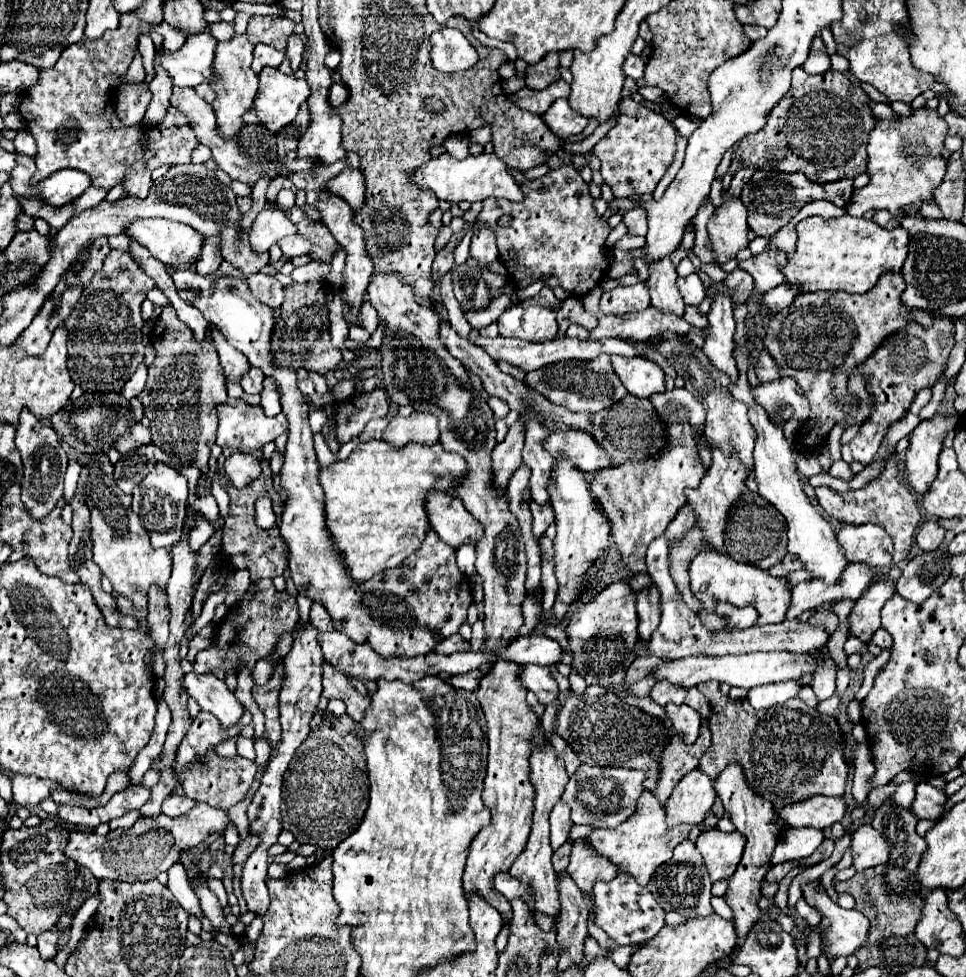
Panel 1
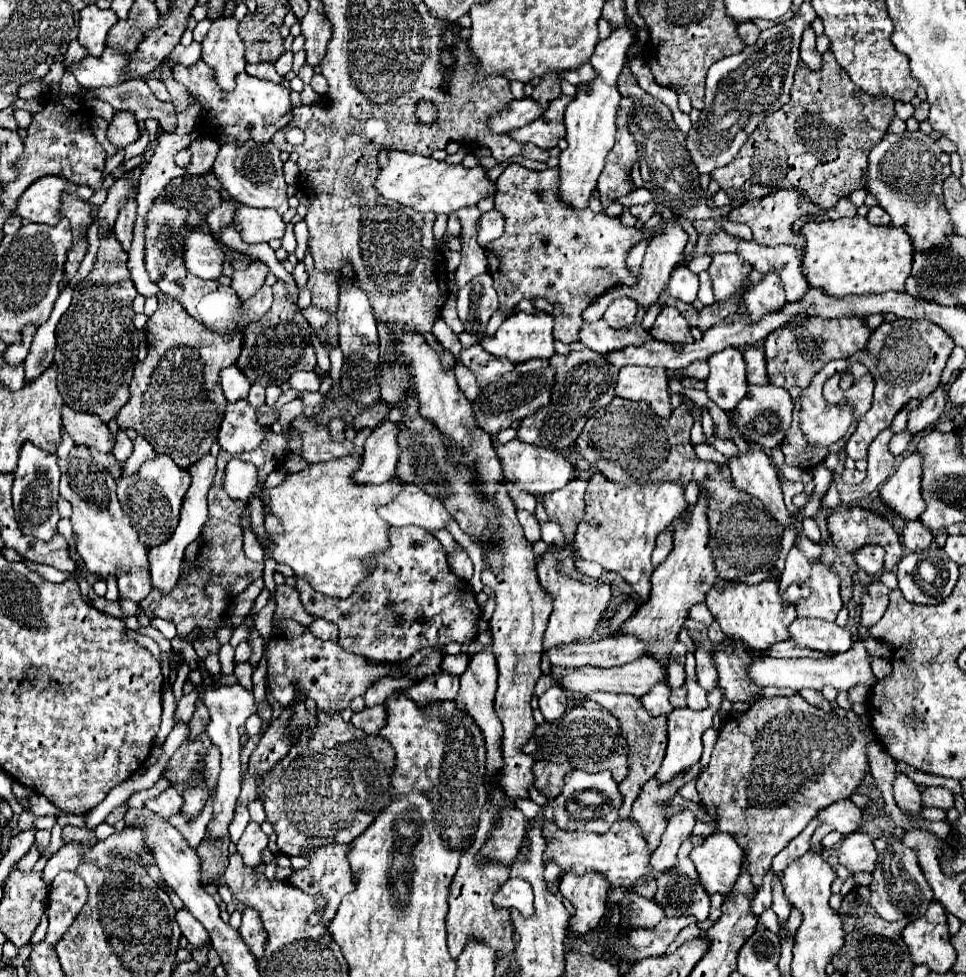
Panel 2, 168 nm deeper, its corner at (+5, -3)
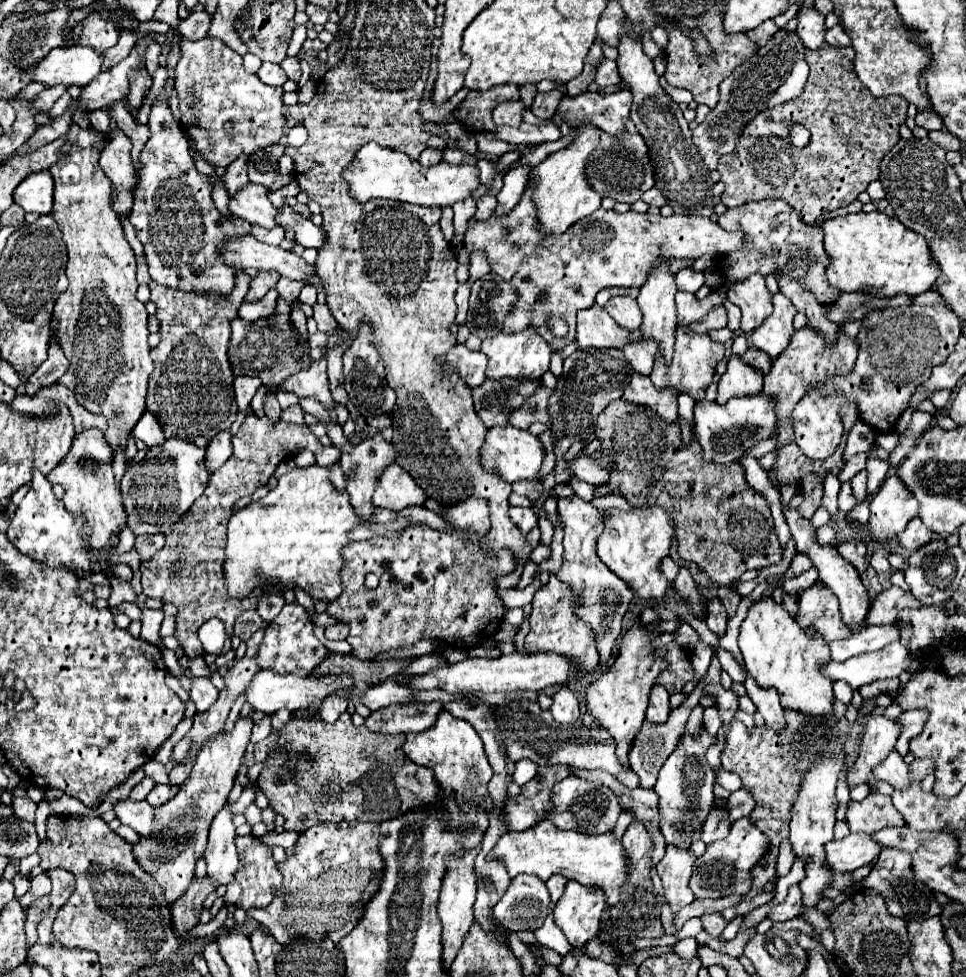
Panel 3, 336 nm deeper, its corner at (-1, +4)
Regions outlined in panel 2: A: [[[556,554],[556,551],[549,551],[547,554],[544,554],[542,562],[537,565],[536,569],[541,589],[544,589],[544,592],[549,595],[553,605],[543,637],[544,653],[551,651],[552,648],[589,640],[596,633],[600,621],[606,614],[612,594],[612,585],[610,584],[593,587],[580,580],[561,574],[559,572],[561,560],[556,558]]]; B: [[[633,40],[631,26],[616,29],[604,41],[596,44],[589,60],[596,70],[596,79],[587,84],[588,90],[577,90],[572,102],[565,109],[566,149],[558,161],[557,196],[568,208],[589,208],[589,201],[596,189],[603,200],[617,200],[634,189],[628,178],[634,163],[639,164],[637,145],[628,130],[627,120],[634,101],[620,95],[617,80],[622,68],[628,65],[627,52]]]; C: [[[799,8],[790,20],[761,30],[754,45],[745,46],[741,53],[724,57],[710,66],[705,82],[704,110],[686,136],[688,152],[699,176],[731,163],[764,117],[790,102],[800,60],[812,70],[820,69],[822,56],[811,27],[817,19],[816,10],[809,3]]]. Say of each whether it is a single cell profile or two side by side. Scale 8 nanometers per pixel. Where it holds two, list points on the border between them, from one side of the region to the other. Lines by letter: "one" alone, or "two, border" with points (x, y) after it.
A: one
B: two, border (622, 98), (616, 110), (614, 142), (607, 152), (605, 165), (597, 179), (597, 188)
C: two, border (810, 26), (801, 33), (798, 47), (800, 59)

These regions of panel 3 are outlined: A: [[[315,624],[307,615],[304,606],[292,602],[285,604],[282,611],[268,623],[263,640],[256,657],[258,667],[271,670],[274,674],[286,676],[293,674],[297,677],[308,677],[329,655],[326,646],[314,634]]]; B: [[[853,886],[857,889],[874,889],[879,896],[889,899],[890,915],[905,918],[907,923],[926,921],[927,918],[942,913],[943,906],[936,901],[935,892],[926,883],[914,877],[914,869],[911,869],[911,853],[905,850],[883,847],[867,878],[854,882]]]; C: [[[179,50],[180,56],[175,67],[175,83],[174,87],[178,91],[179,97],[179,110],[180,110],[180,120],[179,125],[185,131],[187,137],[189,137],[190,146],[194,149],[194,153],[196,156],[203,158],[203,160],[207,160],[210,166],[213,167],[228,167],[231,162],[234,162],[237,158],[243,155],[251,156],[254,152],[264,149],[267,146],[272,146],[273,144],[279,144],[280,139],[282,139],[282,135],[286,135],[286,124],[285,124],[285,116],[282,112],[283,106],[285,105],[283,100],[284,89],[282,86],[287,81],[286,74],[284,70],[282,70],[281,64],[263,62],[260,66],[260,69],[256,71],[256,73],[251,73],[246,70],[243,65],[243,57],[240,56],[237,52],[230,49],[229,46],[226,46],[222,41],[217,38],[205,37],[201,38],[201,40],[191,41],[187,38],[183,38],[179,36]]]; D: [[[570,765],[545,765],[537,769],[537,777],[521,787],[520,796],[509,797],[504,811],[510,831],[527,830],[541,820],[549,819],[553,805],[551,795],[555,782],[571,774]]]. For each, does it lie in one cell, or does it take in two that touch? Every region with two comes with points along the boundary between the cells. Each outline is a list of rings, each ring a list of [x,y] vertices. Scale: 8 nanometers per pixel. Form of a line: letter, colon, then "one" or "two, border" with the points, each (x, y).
A: one
B: one
C: two, border (256, 73), (256, 76), (266, 84), (279, 85), (281, 87)
D: one

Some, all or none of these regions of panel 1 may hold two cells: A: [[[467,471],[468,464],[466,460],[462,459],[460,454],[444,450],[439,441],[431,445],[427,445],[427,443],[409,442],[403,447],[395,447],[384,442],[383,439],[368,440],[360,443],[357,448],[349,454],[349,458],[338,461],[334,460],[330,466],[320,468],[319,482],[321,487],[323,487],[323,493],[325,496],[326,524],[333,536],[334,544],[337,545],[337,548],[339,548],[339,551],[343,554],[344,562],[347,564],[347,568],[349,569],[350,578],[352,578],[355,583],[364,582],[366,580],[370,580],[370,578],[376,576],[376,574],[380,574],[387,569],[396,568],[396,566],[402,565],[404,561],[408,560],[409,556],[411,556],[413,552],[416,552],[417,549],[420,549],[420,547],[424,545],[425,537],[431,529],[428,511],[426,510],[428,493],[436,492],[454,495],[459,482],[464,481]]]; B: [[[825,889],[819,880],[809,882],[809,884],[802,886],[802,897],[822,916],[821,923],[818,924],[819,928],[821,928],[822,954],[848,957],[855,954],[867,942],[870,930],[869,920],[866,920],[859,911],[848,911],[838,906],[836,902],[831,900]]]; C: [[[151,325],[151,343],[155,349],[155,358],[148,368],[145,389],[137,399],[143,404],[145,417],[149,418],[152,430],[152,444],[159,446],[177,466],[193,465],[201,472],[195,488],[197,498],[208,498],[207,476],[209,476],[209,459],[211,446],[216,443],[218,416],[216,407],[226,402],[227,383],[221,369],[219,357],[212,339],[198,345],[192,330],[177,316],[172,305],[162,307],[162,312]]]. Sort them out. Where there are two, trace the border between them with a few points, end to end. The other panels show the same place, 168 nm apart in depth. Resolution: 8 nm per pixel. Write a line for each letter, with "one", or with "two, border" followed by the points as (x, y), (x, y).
A: one
B: one
C: one

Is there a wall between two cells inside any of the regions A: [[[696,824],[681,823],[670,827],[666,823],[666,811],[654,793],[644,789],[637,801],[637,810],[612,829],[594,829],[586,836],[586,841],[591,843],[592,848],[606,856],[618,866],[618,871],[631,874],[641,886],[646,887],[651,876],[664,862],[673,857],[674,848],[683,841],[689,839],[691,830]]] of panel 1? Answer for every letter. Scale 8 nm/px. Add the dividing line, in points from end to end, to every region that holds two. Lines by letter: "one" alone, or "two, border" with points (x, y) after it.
A: one

